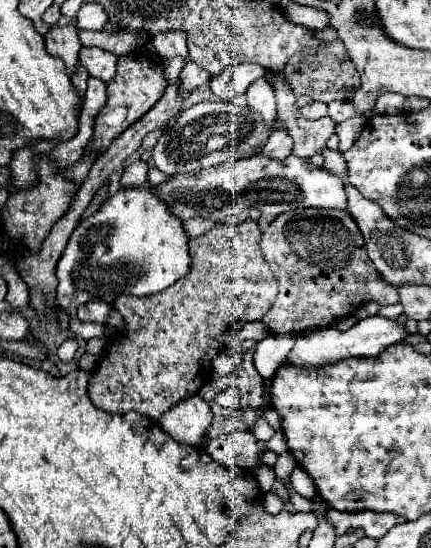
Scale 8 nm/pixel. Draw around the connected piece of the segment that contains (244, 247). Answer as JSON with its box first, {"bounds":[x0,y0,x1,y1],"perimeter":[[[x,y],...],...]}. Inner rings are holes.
{"bounds":[87,218,279,420],"perimeter":[[[251,218],[243,220],[239,226],[217,222],[207,234],[189,240],[189,276],[183,276],[167,290],[153,296],[117,296],[115,308],[123,316],[123,326],[109,338],[107,348],[103,350],[103,360],[95,364],[87,386],[89,398],[99,410],[117,414],[137,412],[151,420],[159,420],[161,414],[197,394],[211,380],[213,356],[225,352],[247,322],[261,320],[277,298],[279,282],[261,254],[259,240],[259,224]]]}

